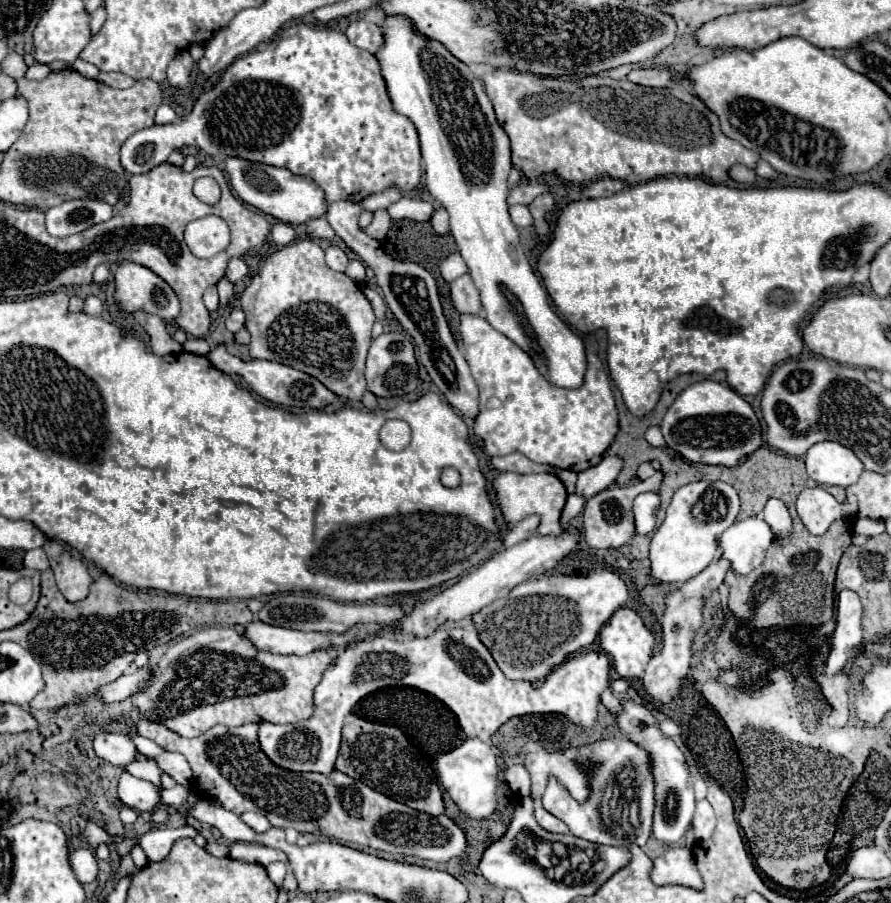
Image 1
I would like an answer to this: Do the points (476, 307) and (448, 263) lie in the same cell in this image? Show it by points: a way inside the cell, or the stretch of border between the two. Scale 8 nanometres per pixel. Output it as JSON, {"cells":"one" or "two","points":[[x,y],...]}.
{"cells":"two","points":[[447,286],[452,281],[455,281],[458,277],[465,275],[467,272]]}

